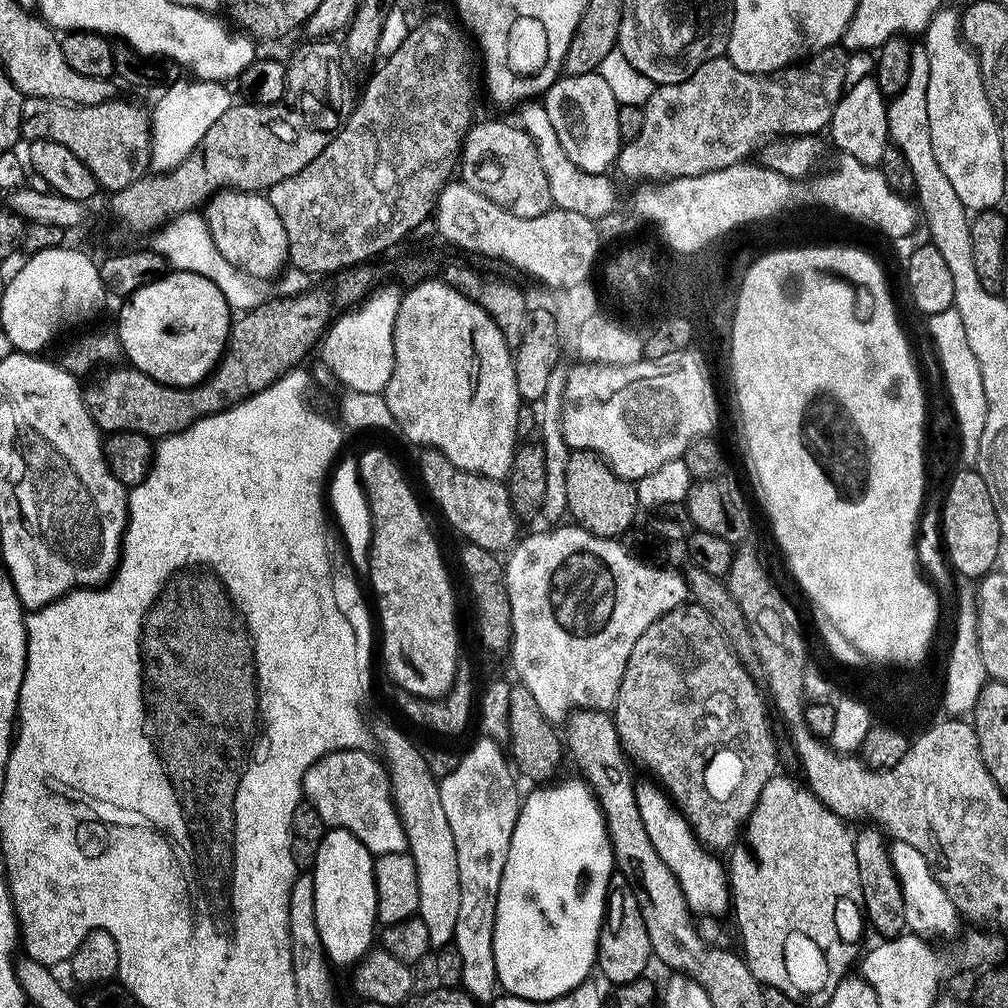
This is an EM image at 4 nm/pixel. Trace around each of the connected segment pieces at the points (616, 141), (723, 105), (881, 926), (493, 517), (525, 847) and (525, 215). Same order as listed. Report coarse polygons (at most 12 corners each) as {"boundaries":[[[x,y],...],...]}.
{"boundaries":[[[565,75],[542,107],[591,176],[622,149],[621,105],[602,76]],[[848,49],[783,72],[706,62],[657,87],[638,141],[648,182],[820,136]],[[855,833],[867,923],[881,941],[909,931],[890,840]],[[424,450],[420,476],[469,544],[504,554],[521,539],[508,485]],[[583,779],[523,801],[493,942],[507,995],[589,983],[617,867]],[[480,124],[462,180],[520,219],[553,210],[523,127]]]}

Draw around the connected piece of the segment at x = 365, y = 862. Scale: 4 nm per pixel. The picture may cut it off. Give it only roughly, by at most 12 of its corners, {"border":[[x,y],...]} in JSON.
{"border":[[338,828],[311,875],[318,934],[337,969],[373,951],[374,857]]}

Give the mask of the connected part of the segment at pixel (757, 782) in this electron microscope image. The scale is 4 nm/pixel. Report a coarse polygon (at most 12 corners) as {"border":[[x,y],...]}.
{"border":[[706,610],[634,646],[625,755],[735,849],[780,752]]}

